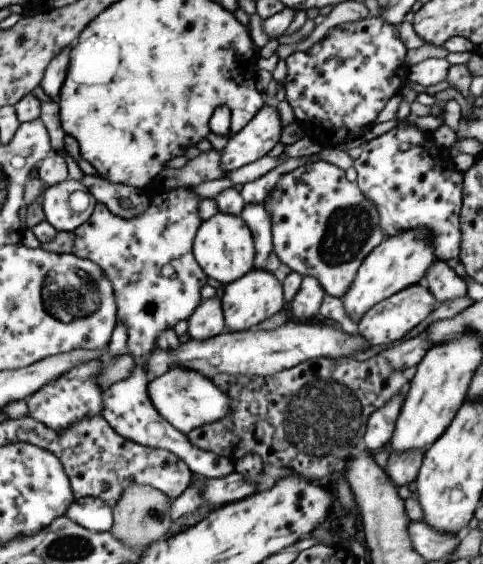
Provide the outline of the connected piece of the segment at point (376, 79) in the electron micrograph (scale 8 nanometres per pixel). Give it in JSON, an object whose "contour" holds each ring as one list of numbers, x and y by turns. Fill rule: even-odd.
{"contour":[[376,17,346,22,332,28,330,34,312,48,303,52,296,50,286,58,284,63,288,72,284,78,285,100,294,112,295,121,312,139,339,148,348,140,360,138,372,128,388,101,404,88,408,70,407,49,400,40,398,29,398,26]]}

